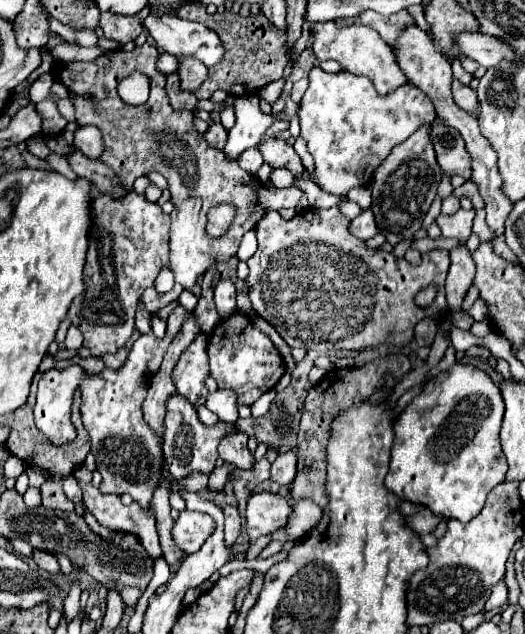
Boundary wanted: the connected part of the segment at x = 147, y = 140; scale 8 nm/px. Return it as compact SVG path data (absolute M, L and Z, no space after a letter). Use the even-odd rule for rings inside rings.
M146 42L134 52L114 50L92 62L54 62L54 74L68 90L76 92L76 122L92 124L102 132L104 152L100 160L116 172L124 188L132 190L138 170L142 170L142 174L158 172L168 180L170 200L174 204L170 214L170 270L174 272L174 280L190 290L214 260L226 262L230 256L236 256L242 236L252 230L268 210L296 208L304 192L298 186L268 192L264 190L264 184L256 176L244 172L236 160L230 160L222 150L208 146L192 126L194 114L170 106L166 96L168 74L156 68L158 56L156 46ZM132 72L142 72L150 80L150 98L140 106L126 104L118 96L118 84ZM80 94L90 94L90 98L80 100ZM220 204L234 206L236 216L226 234L216 238L206 232L206 224L208 210Z

